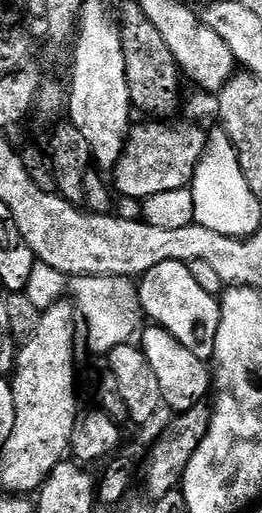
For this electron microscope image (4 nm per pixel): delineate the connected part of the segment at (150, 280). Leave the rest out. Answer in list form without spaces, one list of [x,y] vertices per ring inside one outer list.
[[[170,260],[159,263],[143,274],[137,288],[140,309],[154,324],[169,331],[187,351],[202,361],[208,362],[214,356],[220,326],[220,302],[198,286],[186,262]]]

